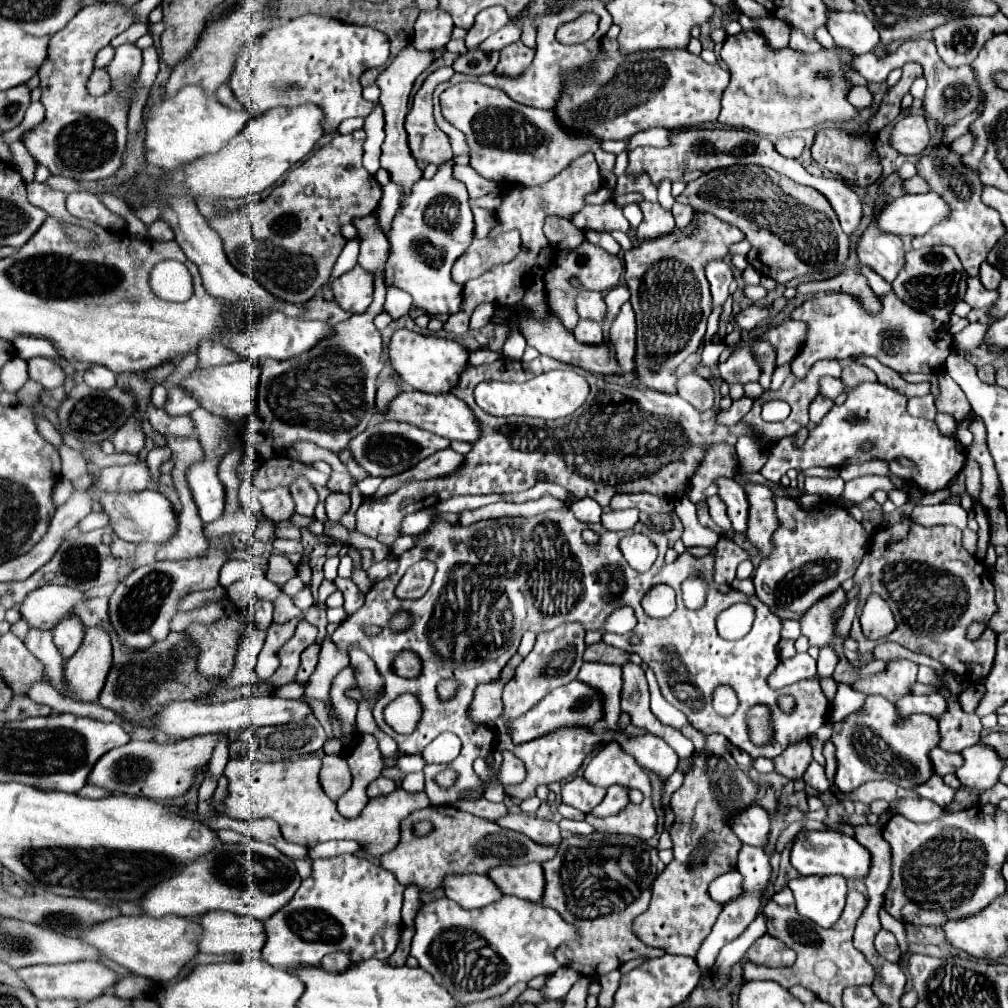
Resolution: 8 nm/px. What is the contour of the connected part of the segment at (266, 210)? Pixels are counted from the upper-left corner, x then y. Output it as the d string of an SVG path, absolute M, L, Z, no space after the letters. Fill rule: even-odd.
M352 134L336 136L328 144L324 144L318 152L314 152L306 162L294 168L288 178L276 186L270 196L260 202L250 202L236 212L226 212L222 216L208 218L208 224L220 234L224 242L224 252L230 264L258 280L274 298L280 298L290 304L304 304L312 300L318 290L328 280L336 258L340 256L346 238L340 234L340 226L352 222L358 216L366 216L378 208L382 198L382 188L372 174L362 166L364 142L354 140Z

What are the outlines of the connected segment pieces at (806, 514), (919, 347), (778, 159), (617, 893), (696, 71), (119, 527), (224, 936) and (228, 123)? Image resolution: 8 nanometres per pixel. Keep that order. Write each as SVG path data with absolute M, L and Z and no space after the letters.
M772 496L772 500L780 526L772 538L776 544L772 558L768 558L768 562L760 562L754 572L756 596L778 618L798 620L824 594L834 592L844 580L854 576L862 556L868 552L870 538L862 524L838 504L823 500L806 510L790 496Z
M830 292L818 298L810 298L802 306L798 306L792 312L792 318L808 324L808 342L802 348L802 354L792 362L792 374L798 380L804 380L808 370L818 360L842 360L856 354L874 356L896 372L938 372L944 356L948 356L946 350L950 350L952 340L948 342L948 348L942 346L944 338L940 330L934 328L934 320L926 312L918 312L916 308L904 304L894 292L878 296L878 300L882 304L882 310L876 314L868 312L856 296L846 292Z
M714 128L714 130L686 130L686 132L678 132L674 134L674 146L670 148L634 148L628 152L630 164L628 164L628 174L638 174L638 172L648 172L652 182L658 184L662 178L670 178L672 182L676 180L696 180L698 176L716 170L716 168L728 168L732 164L758 164L758 166L766 166L772 168L780 174L786 174L788 178L800 182L800 184L808 184L812 186L814 178L806 174L806 170L802 168L802 164L798 160L792 158L784 158L782 154L776 152L774 144L770 138L760 136L758 132L752 130L726 130L726 128Z
M626 834L572 836L566 838L558 854L542 866L548 880L542 904L558 910L570 924L576 924L582 936L576 944L562 944L556 950L560 966L572 968L588 978L600 978L628 960L664 954L664 948L650 948L632 934L632 920L648 910L654 876L664 870L654 846Z
M604 38L604 44L602 44L602 54L598 58L598 64L596 64L596 68L590 76L596 76L596 78L574 76L574 82L568 82L566 92L562 94L560 102L556 104L556 116L560 116L560 122L566 128L572 128L574 132L594 132L602 140L626 140L626 138L630 138L638 132L644 132L644 130L650 130L650 128L656 128L656 126L690 128L690 126L702 126L702 124L708 124L708 122L716 122L718 114L720 114L720 96L722 96L722 92L724 92L724 88L728 86L728 80L730 80L730 74L724 68L710 66L700 56L694 56L688 50L656 50L656 52L636 52L632 56L616 56L616 40L606 40L606 38Z
M94 480L94 494L96 500L100 502L102 510L110 514L110 526L116 532L118 538L126 542L152 542L152 544L164 544L168 542L176 528L178 520L174 514L174 508L166 496L162 496L158 490L144 490L136 494L112 494L112 492L102 492L98 488L98 480Z
M208 912L198 920L204 928L200 952L208 954L246 954L260 952L266 936L264 922L232 912Z
M182 88L174 98L164 96L162 102L154 102L148 112L144 140L146 162L174 172L188 162L202 158L204 154L216 154L232 136L244 128L246 122L248 116L220 104L214 96L204 96L202 88Z

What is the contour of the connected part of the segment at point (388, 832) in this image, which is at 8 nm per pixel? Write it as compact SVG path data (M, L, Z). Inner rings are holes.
M306 758L306 760L280 760L280 762L260 762L260 760L228 760L224 774L230 780L228 786L228 796L224 800L224 814L230 818L240 818L240 820L258 820L258 818L272 818L280 824L282 836L286 842L292 844L300 844L306 848L312 848L320 842L328 842L328 840L354 840L358 844L362 844L362 848L372 854L372 856L382 856L390 850L396 848L398 844L398 826L400 820L416 810L416 808L424 808L430 804L428 796L424 792L420 794L408 794L402 788L396 788L392 792L392 796L380 796L380 798L372 798L366 808L362 810L360 816L356 818L344 818L338 810L336 804L324 796L324 790L320 788L318 782L318 774L322 768L322 760L320 758Z

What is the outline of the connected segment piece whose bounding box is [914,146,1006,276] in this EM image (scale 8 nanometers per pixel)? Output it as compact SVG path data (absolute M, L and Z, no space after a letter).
M942 146L940 150L932 150L928 156L920 158L920 162L916 164L918 174L928 180L930 188L934 192L940 192L940 196L944 196L944 200L948 200L948 204L952 208L952 216L948 216L948 220L942 220L928 234L914 238L914 248L926 246L926 240L930 244L946 244L960 256L966 272L970 276L978 276L980 264L986 260L986 256L994 248L994 244L1006 234L1006 226L1002 224L1000 214L996 210L982 204L980 178L972 172L964 174L960 164L956 164L956 160L960 160L960 156L952 156L952 152L948 152L948 146Z

